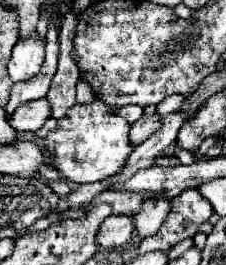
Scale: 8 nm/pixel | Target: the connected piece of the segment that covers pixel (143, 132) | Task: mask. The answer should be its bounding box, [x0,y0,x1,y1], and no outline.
[130,114,160,146]

